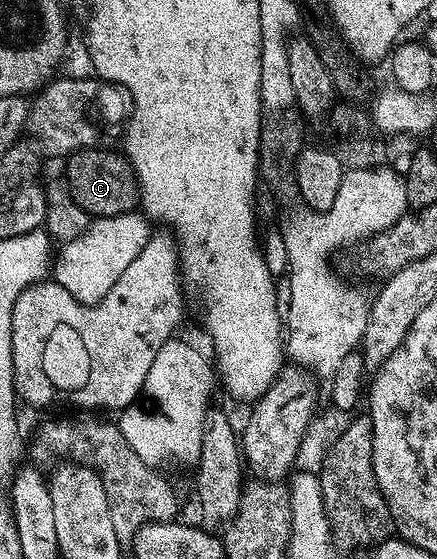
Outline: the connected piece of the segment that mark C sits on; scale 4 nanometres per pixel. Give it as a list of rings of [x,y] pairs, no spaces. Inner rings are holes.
[[[83,148],[69,155],[64,175],[69,194],[86,216],[107,218],[129,214],[139,205],[138,178],[134,168],[121,153],[114,150]]]

